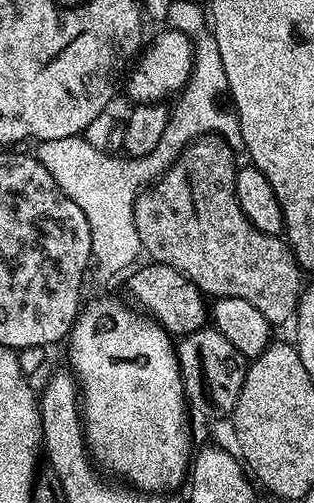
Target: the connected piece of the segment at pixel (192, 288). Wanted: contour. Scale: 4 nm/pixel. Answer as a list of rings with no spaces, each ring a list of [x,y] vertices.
[[[152,261],[146,262],[146,264],[146,267],[138,266],[128,276],[128,278],[130,277],[130,297],[128,296],[128,298],[148,318],[154,319],[171,337],[190,335],[201,330],[202,327],[210,322],[211,307],[207,302],[207,296],[186,275],[171,269],[171,265],[163,265]]]

